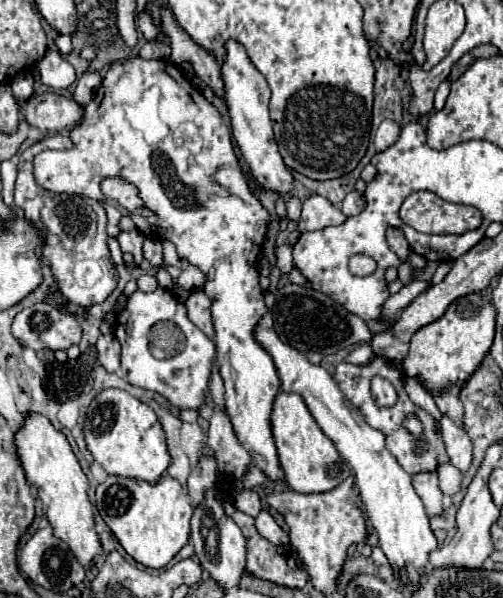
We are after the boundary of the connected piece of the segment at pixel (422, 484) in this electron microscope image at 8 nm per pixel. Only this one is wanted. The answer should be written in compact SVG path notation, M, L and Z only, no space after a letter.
M420 473L412 477L412 485L422 499L426 513L430 517L440 517L446 509L442 505L442 491L438 487L438 475L436 473Z

